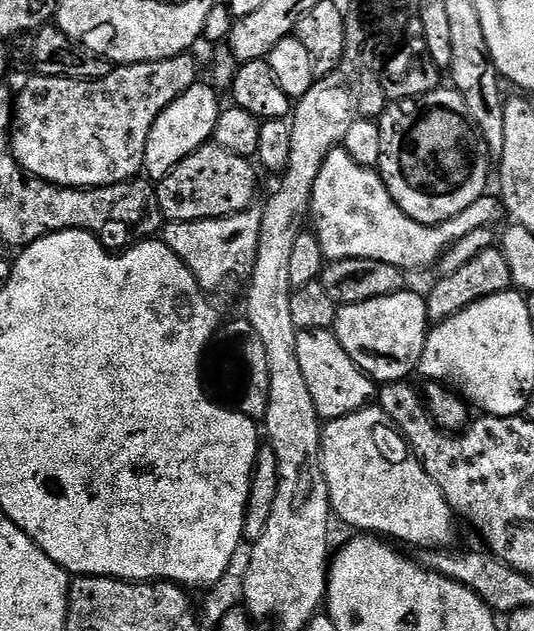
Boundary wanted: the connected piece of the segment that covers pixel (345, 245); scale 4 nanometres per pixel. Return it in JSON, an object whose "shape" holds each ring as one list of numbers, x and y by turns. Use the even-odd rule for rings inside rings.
{"shape":[[334,148,325,155,325,158,321,162,319,168,319,176,315,176,315,184,311,188,311,196,309,197,309,213,308,217,311,219,311,233,317,240,317,246,321,250,322,256,324,256,329,262,338,262,339,260,351,260,352,258,362,258,363,260,383,260,383,264,395,264,400,270,406,272,412,272,412,270,421,270,424,266,432,267,434,264,440,262,441,255,446,250,452,248,456,242,463,240,463,236,467,236,467,232,475,232,475,228,483,228,488,226,490,228,496,227,496,222,506,217,507,211,500,199,500,197,494,196,492,193,487,192,479,200,475,200,475,204,471,204,471,208,463,208,463,212,459,212,459,216,451,216,451,220,446,222,440,222,438,226,424,226,419,224,415,220,411,220,411,216,407,216,407,212,403,212,399,208,399,204,395,204,395,200,391,196,391,192,387,188,387,184,381,179,380,173,376,169,368,166,360,166,351,155,343,148]]}

